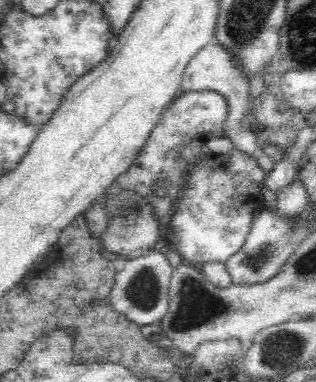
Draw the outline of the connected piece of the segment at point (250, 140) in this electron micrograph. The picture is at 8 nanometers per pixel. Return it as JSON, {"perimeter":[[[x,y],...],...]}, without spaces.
{"perimeter":[[[214,39],[214,41],[210,41],[210,43],[206,43],[192,59],[190,59],[190,63],[188,63],[188,67],[186,67],[186,71],[182,73],[182,79],[180,79],[180,91],[200,91],[200,89],[214,89],[214,91],[220,91],[220,93],[224,93],[224,95],[228,95],[230,97],[230,107],[232,107],[232,111],[230,111],[230,119],[226,121],[226,131],[224,131],[224,135],[234,143],[234,147],[236,149],[240,149],[240,151],[244,151],[244,153],[250,153],[250,155],[256,155],[258,159],[260,159],[260,165],[262,165],[262,169],[268,173],[268,175],[272,175],[272,171],[276,171],[276,163],[272,161],[272,159],[266,159],[262,153],[260,153],[260,149],[258,149],[258,137],[254,135],[254,131],[250,131],[250,133],[242,133],[242,129],[238,127],[240,125],[240,121],[248,115],[248,107],[250,107],[250,69],[246,67],[246,63],[244,63],[244,59],[238,55],[238,53],[234,53],[232,49],[228,49],[226,45],[222,45],[222,41],[218,41],[218,39]]]}

